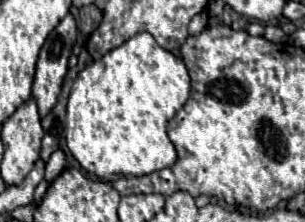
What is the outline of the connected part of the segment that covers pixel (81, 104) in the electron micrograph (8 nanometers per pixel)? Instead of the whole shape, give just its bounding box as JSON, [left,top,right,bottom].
[64,32,190,182]

